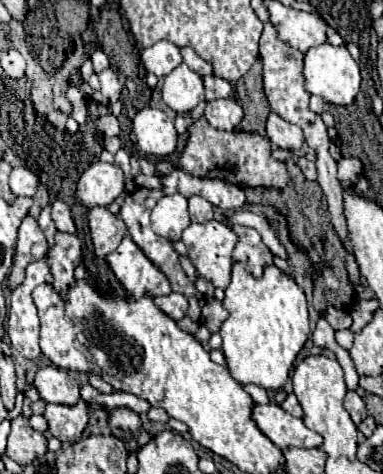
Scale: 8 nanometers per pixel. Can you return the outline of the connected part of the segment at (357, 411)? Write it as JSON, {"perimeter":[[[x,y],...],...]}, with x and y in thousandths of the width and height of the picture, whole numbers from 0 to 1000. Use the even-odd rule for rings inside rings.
{"perimeter":[[[906,827],[906,835],[901,835],[901,865],[916,873],[916,886],[922,886],[927,899],[937,899],[943,886],[958,878],[953,848],[943,844],[943,835],[932,827]]]}

